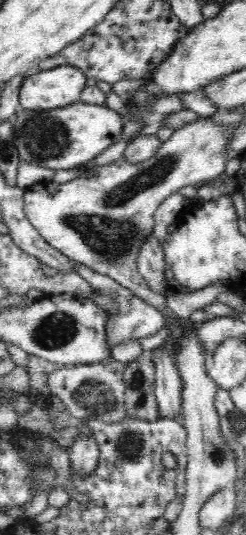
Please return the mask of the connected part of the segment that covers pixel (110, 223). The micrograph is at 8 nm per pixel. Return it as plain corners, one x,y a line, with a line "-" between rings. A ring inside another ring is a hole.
200,116
196,121
184,124
184,127
175,129
172,136
159,147
159,150
142,163
130,163
123,156
117,161
104,166
87,166
79,177
66,183
37,183
25,190
25,214
30,223
40,232
40,235
52,247
66,255
74,263
82,263
95,273
110,276
119,285
126,287
133,295
148,302
168,317
168,321
177,327
183,327
172,309
167,306
166,296
162,298
158,293
149,289
145,280
138,272
138,255
144,240
152,234
153,215
157,207
171,193
176,193
187,185
195,186
198,182
209,182
222,175
226,169
226,153
230,151
226,125
216,124
212,116

